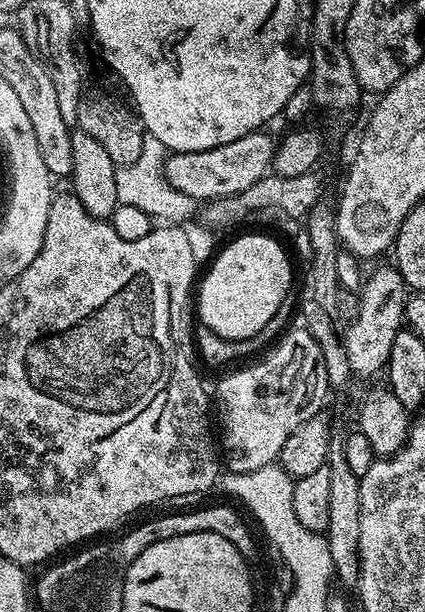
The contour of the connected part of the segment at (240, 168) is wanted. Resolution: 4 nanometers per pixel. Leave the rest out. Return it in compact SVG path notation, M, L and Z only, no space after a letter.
M266 133L240 136L240 140L232 140L232 144L220 144L200 152L171 153L165 165L168 184L198 204L209 204L219 198L234 198L271 173L276 138Z

